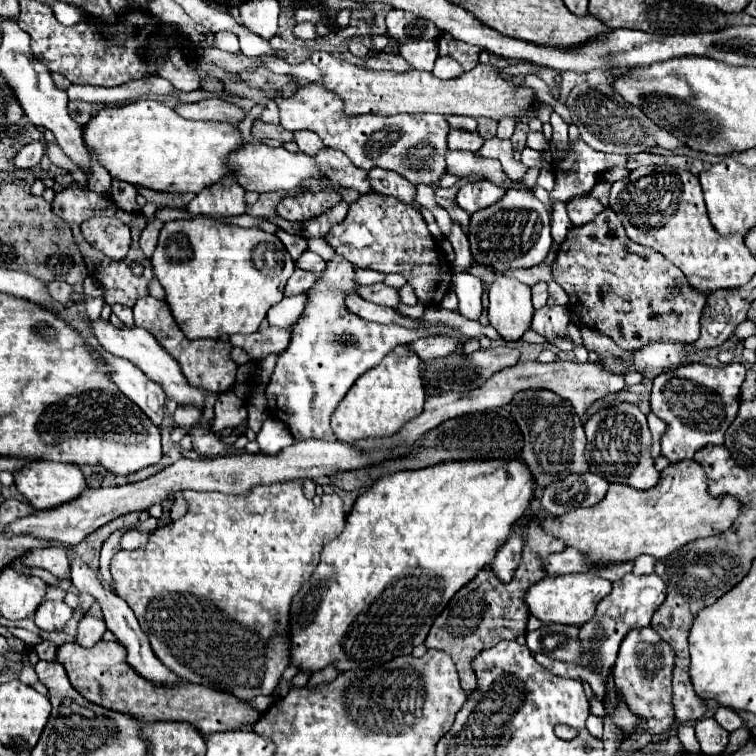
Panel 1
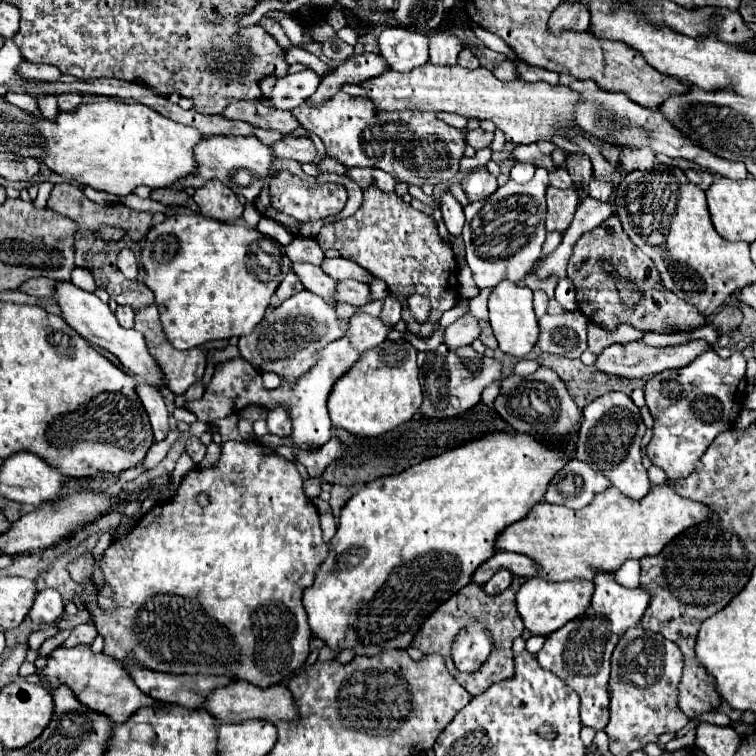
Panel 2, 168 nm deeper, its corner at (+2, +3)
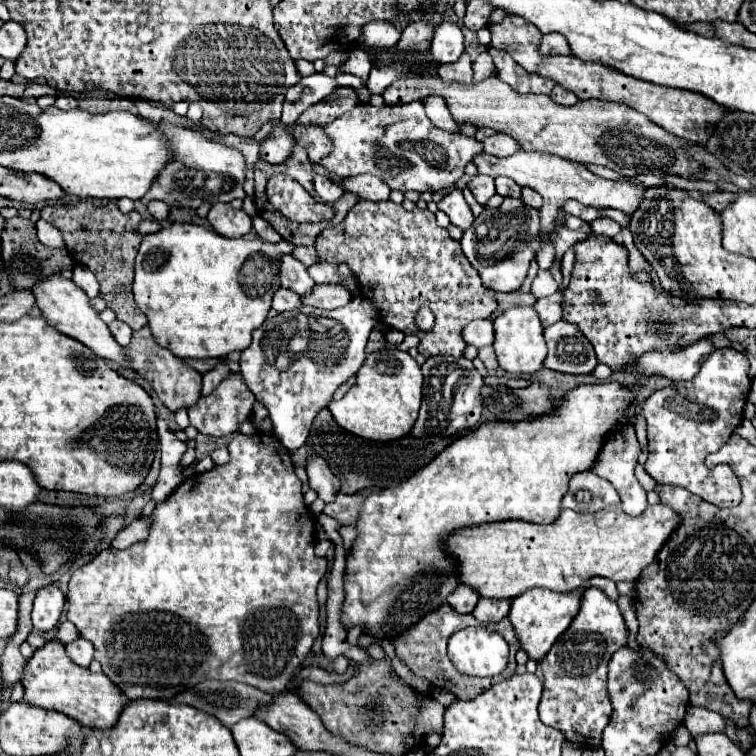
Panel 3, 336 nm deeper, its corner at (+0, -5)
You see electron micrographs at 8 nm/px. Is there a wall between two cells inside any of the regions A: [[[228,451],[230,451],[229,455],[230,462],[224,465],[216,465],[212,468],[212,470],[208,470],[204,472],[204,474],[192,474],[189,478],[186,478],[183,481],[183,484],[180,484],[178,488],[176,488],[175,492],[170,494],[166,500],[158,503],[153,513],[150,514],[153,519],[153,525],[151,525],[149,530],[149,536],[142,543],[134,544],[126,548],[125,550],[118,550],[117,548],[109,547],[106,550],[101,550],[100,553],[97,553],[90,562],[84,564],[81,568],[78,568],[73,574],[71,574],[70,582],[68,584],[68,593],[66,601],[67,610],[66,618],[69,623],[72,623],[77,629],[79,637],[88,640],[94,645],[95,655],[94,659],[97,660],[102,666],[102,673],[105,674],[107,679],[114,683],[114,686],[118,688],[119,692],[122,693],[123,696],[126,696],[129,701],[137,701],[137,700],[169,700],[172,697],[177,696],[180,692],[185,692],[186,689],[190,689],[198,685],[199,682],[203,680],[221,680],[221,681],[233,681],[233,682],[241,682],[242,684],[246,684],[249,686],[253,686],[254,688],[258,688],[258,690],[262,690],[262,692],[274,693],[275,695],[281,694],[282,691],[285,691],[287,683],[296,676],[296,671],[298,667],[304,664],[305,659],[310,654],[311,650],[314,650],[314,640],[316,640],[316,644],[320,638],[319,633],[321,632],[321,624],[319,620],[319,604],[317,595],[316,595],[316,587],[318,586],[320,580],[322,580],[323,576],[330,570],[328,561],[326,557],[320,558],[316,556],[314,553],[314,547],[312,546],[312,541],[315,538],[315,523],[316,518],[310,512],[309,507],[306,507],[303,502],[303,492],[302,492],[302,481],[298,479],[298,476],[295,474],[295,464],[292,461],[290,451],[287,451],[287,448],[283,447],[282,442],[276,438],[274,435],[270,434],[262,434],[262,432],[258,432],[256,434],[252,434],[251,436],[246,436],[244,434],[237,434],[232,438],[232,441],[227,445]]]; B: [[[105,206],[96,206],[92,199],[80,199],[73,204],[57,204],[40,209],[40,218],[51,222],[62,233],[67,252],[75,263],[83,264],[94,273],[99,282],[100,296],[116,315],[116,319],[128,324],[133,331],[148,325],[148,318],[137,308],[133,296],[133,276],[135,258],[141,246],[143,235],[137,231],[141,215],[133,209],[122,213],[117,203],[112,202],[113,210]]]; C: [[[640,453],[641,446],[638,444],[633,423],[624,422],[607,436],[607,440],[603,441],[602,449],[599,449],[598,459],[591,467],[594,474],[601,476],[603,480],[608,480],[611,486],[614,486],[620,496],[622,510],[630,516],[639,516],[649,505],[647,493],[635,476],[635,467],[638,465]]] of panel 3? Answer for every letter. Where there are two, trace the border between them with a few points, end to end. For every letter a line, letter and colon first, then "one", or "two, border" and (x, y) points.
A: one
B: one
C: one

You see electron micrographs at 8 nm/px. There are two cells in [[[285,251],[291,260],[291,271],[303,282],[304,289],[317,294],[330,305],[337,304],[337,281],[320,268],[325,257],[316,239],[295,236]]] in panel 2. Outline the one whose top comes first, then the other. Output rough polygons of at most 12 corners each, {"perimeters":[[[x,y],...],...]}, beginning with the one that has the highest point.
{"perimeters":[[[295,236],[285,247],[291,263],[320,266],[324,251],[314,238]],[[291,263],[304,289],[337,304],[337,281],[315,264]]]}

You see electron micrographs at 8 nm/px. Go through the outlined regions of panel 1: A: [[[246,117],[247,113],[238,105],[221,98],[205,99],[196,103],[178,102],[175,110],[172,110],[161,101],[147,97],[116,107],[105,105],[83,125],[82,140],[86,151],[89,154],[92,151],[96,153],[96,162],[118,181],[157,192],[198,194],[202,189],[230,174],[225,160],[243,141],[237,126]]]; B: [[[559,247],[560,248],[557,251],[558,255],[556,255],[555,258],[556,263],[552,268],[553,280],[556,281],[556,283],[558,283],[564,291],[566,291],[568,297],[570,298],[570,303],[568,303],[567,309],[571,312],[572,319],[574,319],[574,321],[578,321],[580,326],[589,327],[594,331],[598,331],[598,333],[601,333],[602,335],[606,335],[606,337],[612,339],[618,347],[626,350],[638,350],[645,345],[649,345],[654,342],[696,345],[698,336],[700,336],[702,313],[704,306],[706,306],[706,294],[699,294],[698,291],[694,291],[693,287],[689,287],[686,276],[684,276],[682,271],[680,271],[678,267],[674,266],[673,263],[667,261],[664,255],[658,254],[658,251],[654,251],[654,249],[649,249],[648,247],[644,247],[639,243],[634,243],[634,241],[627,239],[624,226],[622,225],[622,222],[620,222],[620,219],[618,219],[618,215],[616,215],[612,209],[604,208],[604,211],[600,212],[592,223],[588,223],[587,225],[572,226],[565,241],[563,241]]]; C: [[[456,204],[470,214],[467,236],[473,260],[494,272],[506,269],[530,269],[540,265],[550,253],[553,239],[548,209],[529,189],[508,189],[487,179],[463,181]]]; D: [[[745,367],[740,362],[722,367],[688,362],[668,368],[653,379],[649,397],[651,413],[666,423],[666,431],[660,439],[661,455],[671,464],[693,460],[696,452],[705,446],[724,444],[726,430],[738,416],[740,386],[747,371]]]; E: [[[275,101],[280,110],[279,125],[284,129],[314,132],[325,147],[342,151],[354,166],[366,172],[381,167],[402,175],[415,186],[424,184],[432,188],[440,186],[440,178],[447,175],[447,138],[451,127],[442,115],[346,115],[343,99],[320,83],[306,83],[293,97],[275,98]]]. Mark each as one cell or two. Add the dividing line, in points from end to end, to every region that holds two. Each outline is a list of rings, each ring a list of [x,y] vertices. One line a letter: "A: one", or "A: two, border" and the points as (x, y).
A: two, border (174, 110), (186, 118), (229, 122), (236, 127)
B: one
C: two, border (508, 189), (497, 201), (470, 214)
D: one
E: one

